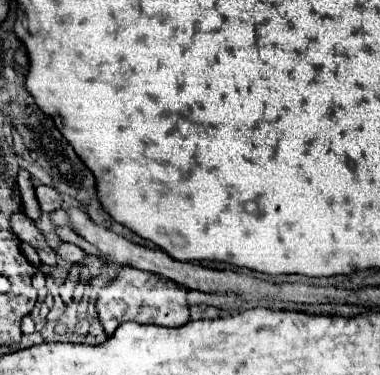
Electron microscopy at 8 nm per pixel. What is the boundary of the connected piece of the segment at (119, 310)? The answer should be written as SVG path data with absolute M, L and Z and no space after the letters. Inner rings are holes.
M121 267L113 275L113 279L109 279L101 287L95 309L97 309L97 317L99 317L107 335L113 335L115 329L123 321L153 323L153 325L163 325L163 327L181 327L181 325L189 323L187 293L189 293L189 289L185 285L169 281L163 275L139 271L139 269L133 269L133 267ZM149 279L159 279L159 281L151 283Z

